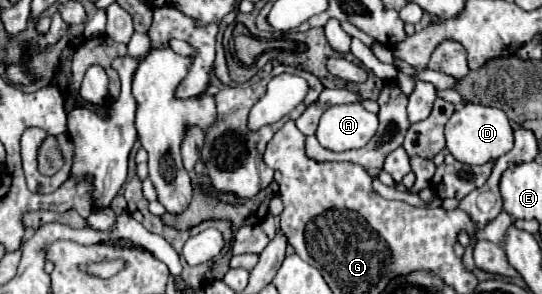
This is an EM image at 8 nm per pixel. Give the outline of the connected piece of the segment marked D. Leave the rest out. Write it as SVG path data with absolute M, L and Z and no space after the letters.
M465 103L459 107L445 125L445 139L449 153L467 165L483 165L495 161L513 149L513 127L501 109Z

